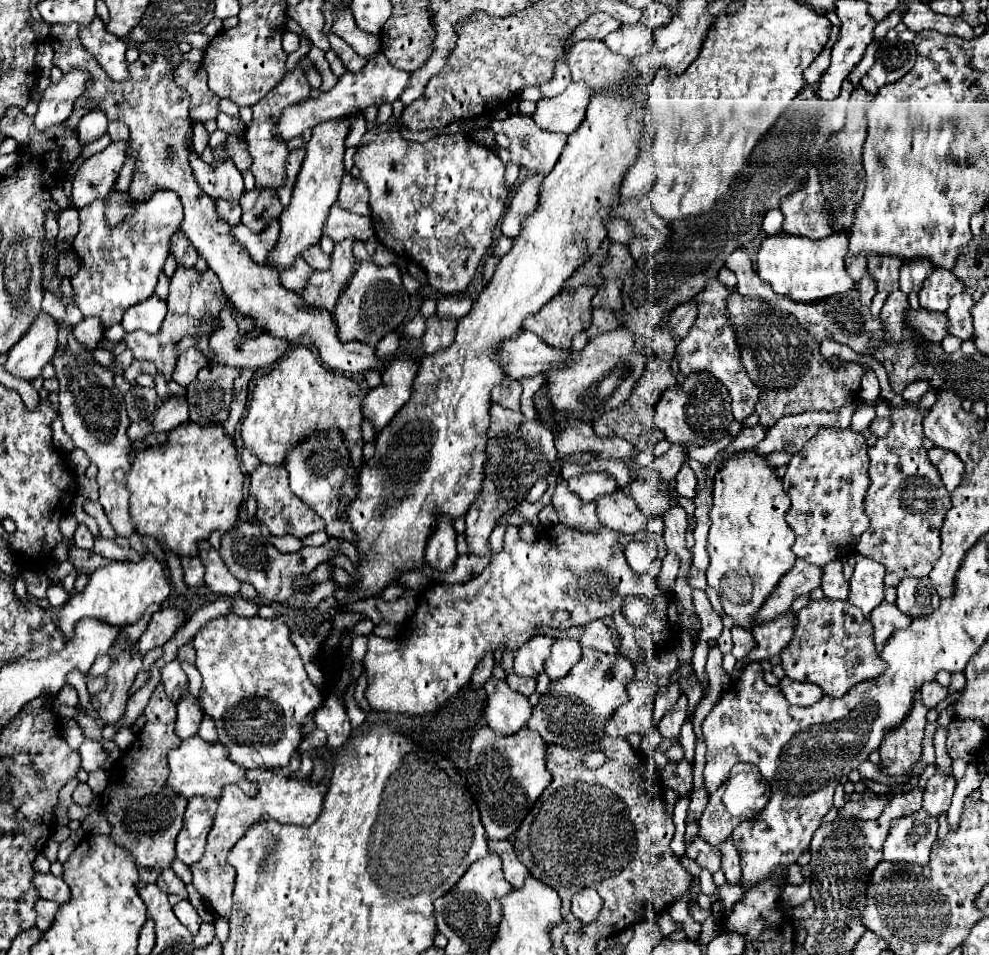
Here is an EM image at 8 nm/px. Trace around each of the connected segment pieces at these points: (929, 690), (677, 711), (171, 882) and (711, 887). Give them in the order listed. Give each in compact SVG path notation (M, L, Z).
M931 681L931 683L923 683L921 687L921 701L925 703L927 709L933 709L937 703L941 703L945 697L949 695L949 689L939 685L937 681Z
M681 695L671 711L667 711L659 723L661 737L677 737L683 721L687 719L687 697Z
M163 869L159 879L157 879L157 885L165 891L165 893L177 893L179 897L187 899L187 891L185 891L185 883L175 875L173 869Z
M703 869L703 871L701 871L699 881L701 881L701 891L713 899L713 895L715 895L715 889L717 889L717 887L715 887L715 883L713 883L713 877L707 873L707 869Z

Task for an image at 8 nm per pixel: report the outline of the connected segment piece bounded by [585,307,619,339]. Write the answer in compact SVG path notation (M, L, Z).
M595 307L595 309L593 309L591 325L589 325L589 329L587 329L585 333L587 333L589 339L593 339L593 337L601 335L603 331L611 331L611 329L615 329L617 325L619 325L619 321L617 321L617 317L615 317L615 313L613 313L611 309Z

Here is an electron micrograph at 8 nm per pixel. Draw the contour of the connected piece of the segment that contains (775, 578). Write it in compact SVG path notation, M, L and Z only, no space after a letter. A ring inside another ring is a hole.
M741 451L733 455L725 467L717 471L713 481L713 507L709 513L711 527L709 527L707 551L709 551L711 563L707 569L707 585L719 593L723 611L739 627L745 627L745 629L753 627L753 621L759 609L763 607L771 591L777 587L781 575L787 573L797 561L791 549L795 543L795 533L785 519L787 509L789 509L789 499L783 491L783 483L775 477L775 471L767 467L761 455L755 455L753 451Z

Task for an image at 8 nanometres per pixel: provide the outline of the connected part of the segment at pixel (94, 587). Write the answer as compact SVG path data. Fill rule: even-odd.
M147 553L139 563L131 561L113 561L105 567L99 567L93 571L85 591L75 593L69 597L69 601L63 605L59 627L65 639L71 639L75 635L75 623L83 617L105 621L107 625L121 627L121 625L135 625L149 605L161 605L169 597L171 585L165 577L163 567L159 561Z

